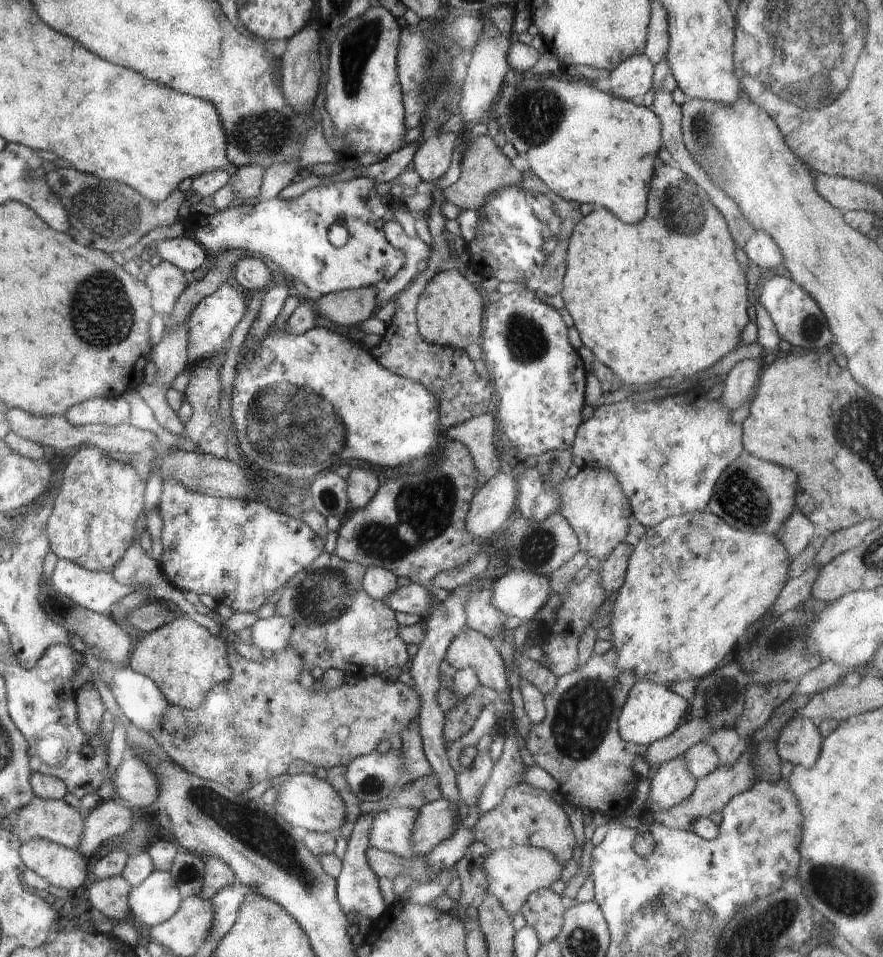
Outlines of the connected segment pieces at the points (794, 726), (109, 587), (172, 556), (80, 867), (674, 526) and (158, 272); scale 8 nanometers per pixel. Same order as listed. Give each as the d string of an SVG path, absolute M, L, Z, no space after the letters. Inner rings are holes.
M793 717L777 738L776 750L784 762L812 768L820 756L823 738L811 717Z
M58 559L51 577L54 588L64 594L76 607L84 608L98 614L107 614L110 606L116 606L120 600L125 599L136 587L119 584L112 574L108 572L94 572L72 564L69 560Z
M163 480L159 513L164 522L163 551L159 566L169 582L181 591L210 594L218 604L230 606L235 613L257 613L278 588L298 572L306 570L322 552L322 540L302 519L294 518L268 505L246 498L213 497L186 490L180 482Z
M32 838L22 844L21 857L26 868L42 876L50 887L74 890L86 880L86 862L77 850Z
M710 510L702 512L686 512L680 516L668 517L656 524L654 528L646 528L644 535L634 545L634 550L628 560L628 570L626 570L626 580L622 588L610 597L608 619L610 630L612 630L611 642L616 650L616 668L624 672L632 672L635 680L648 680L664 686L675 684L681 680L699 680L709 675L713 670L720 668L726 660L726 656L734 650L734 646L742 642L744 636L752 630L769 611L770 606L774 606L776 599L784 585L787 583L787 571L790 566L788 560L788 550L780 542L780 538L772 534L748 534L748 532L738 532L726 522L722 522L718 516L710 514Z
M164 260L147 273L145 283L153 289L154 312L165 317L171 314L176 300L189 284L183 270Z

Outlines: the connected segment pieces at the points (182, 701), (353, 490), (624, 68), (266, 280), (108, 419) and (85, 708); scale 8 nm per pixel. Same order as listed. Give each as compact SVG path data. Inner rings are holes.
M188 616L177 617L170 623L160 626L151 633L147 633L135 641L135 647L129 658L128 666L134 672L149 676L160 688L160 692L170 705L181 706L182 708L195 709L204 702L206 694L222 684L228 682L232 676L232 668L228 660L228 653L231 649L231 642L225 636L214 636L196 621Z
M352 468L346 482L347 498L351 510L360 510L364 508L381 485L379 476L376 476L371 470L364 468Z
M646 55L624 59L610 74L610 90L614 96L639 102L652 88L654 64Z
M254 256L244 257L236 264L232 279L237 282L238 288L241 288L244 291L250 290L250 292L262 292L262 290L265 290L272 285L272 273L270 273L270 269L268 269L265 260Z
M120 396L92 398L88 402L71 406L65 417L72 426L89 424L128 425L130 408L126 400Z
M88 682L78 692L78 726L93 738L100 732L105 708L98 690L92 685Z

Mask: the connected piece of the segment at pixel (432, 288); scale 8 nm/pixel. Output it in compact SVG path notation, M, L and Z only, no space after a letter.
M456 263L434 275L422 290L416 306L417 326L430 344L464 349L482 338L482 318L487 301L483 292L464 277Z

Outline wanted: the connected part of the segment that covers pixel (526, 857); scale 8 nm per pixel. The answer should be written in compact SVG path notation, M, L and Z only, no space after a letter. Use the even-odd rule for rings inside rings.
M524 845L499 848L488 854L484 860L484 872L488 878L486 891L492 892L502 904L502 908L512 917L534 891L549 889L554 882L560 880L562 870L563 865L546 848Z

